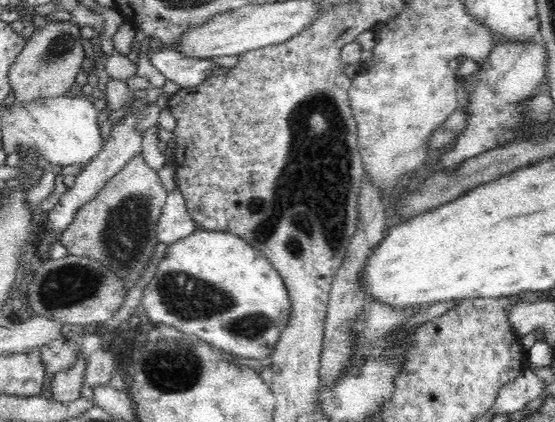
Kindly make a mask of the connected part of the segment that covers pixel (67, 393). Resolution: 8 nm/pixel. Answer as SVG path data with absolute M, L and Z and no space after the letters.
M80 353L71 369L51 377L50 393L52 393L52 397L49 399L54 403L68 403L68 401L78 399L81 396L81 389L85 382L86 364L87 359Z

